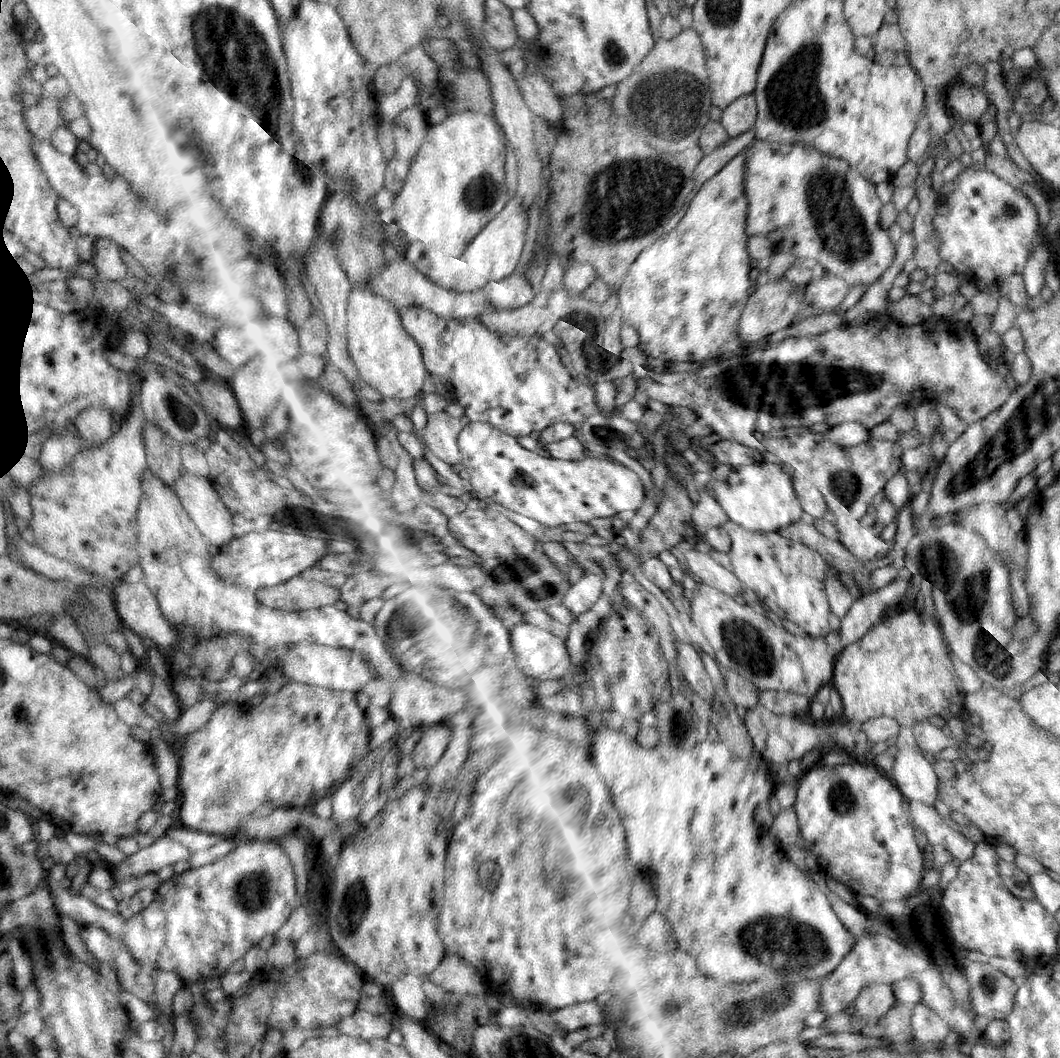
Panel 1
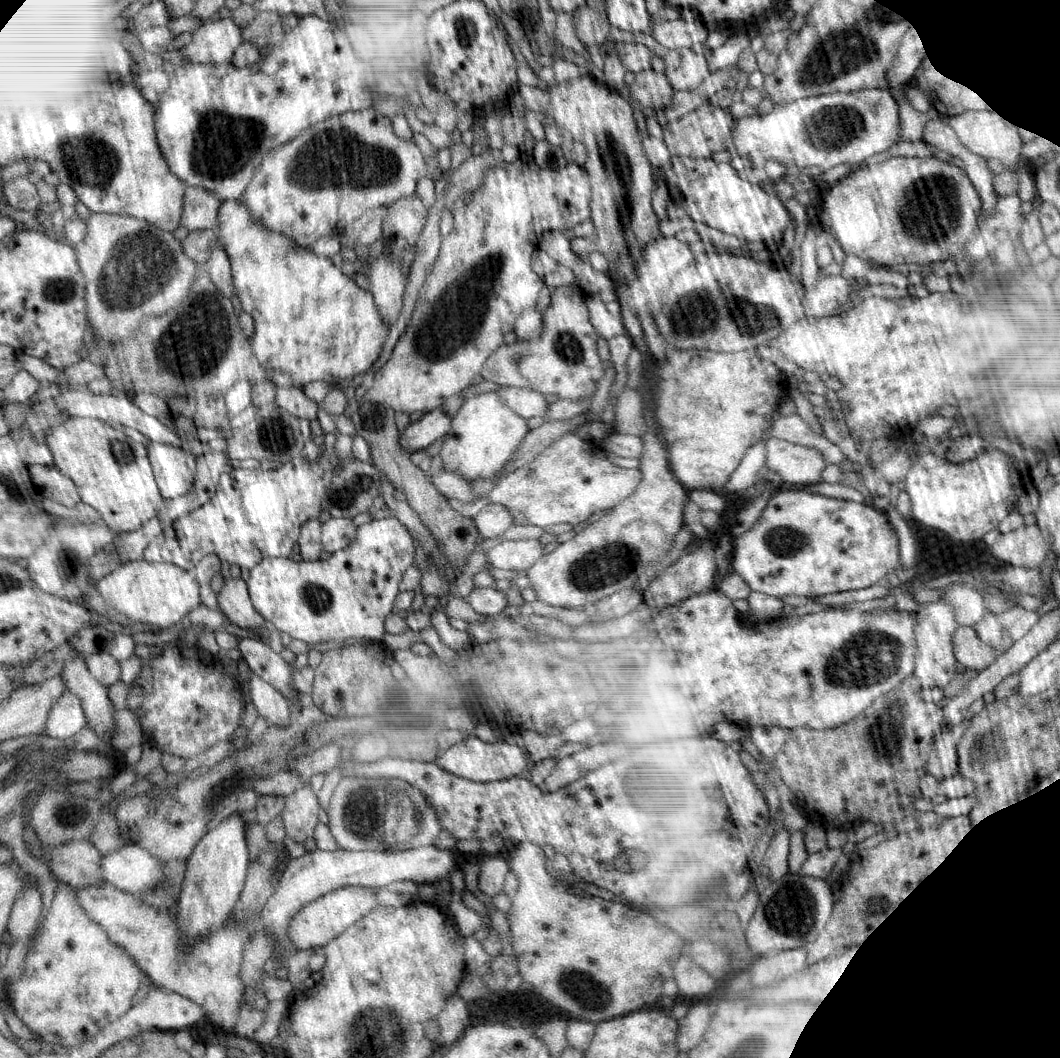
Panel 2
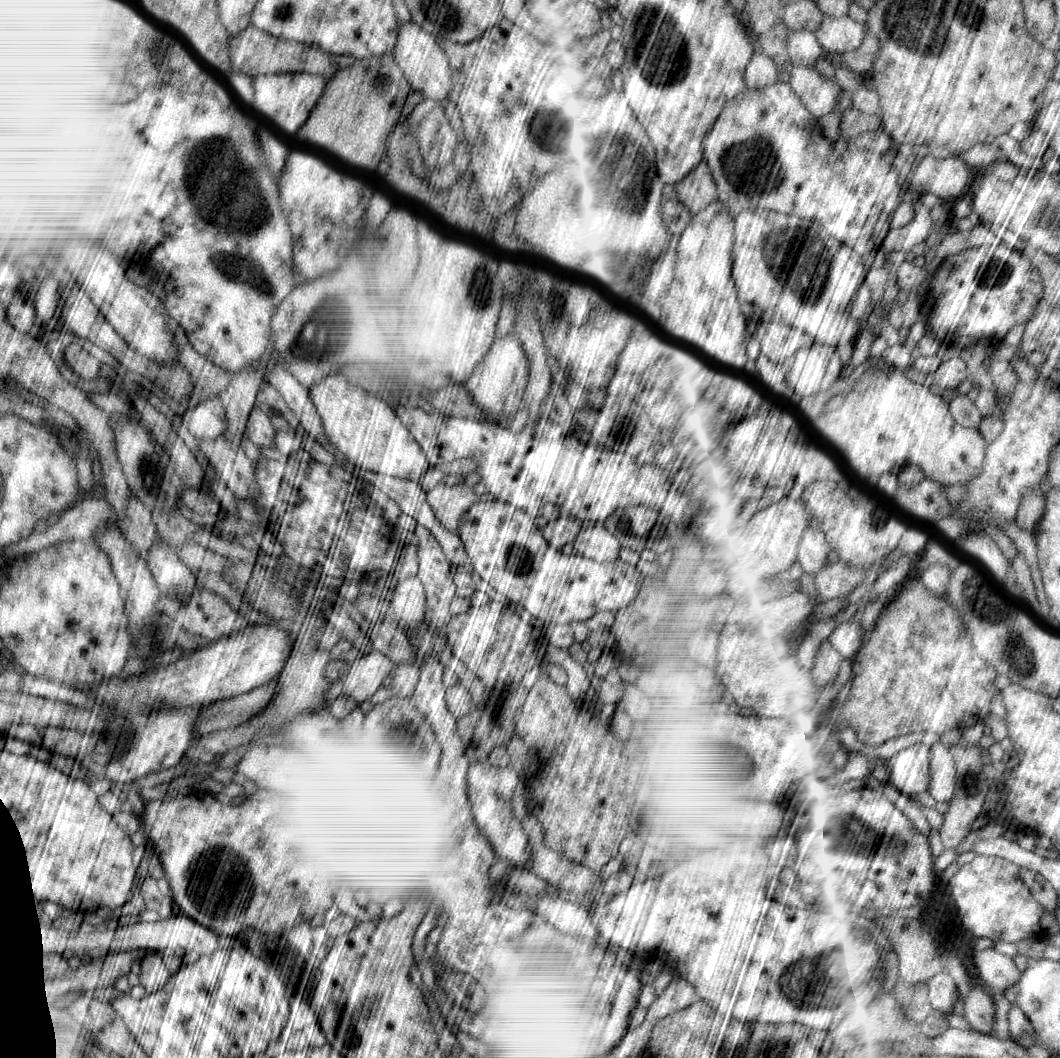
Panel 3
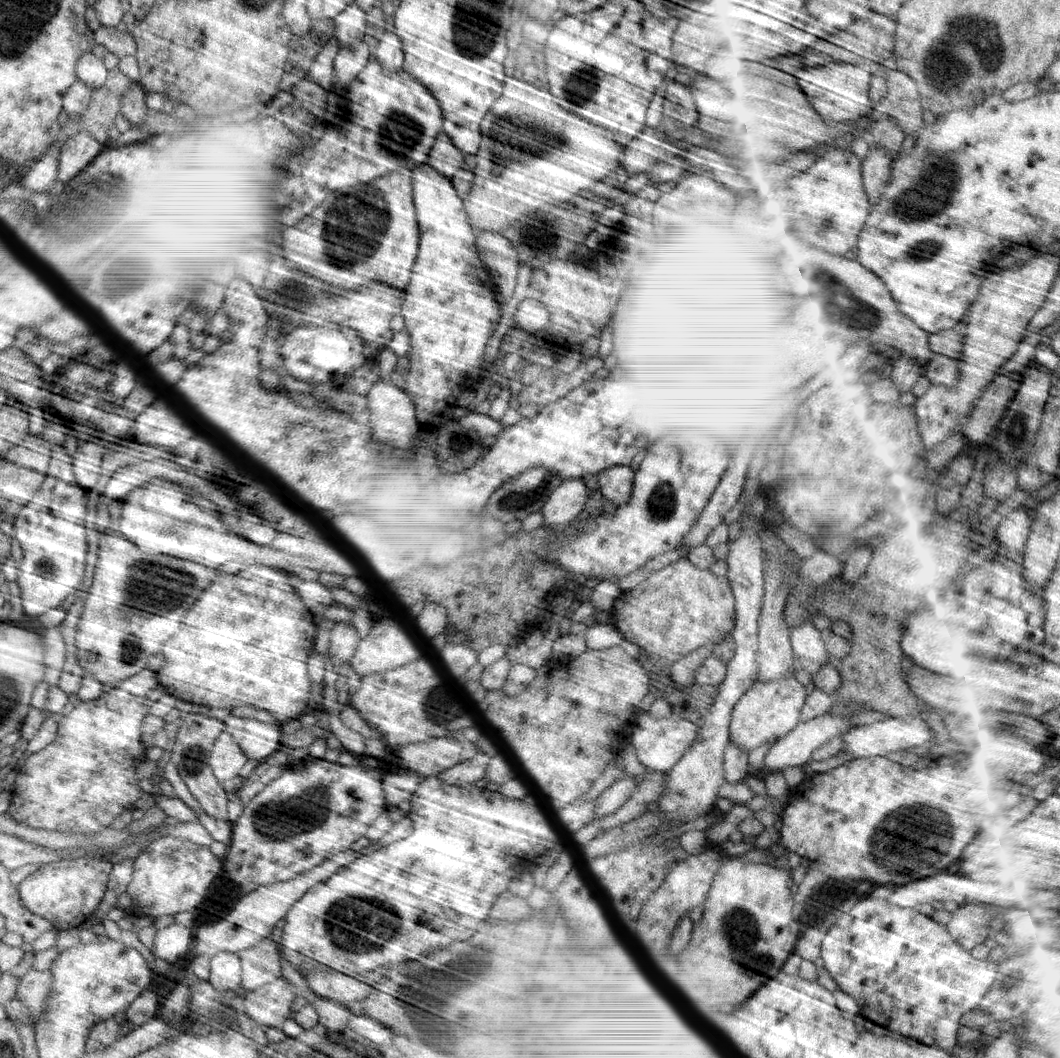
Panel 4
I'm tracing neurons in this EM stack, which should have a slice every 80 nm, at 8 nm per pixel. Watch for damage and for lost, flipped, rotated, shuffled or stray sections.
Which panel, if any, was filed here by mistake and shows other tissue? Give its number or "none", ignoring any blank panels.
none

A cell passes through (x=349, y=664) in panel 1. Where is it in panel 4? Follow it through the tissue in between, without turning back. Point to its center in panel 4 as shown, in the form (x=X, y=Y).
(x=898, y=733)

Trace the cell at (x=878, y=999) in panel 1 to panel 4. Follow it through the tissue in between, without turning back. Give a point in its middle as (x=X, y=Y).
(x=269, y=1007)

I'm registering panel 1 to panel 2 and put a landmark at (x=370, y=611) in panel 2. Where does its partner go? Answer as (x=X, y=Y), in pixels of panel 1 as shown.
(x=558, y=510)

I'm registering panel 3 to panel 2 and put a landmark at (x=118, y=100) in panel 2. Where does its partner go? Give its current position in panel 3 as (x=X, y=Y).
(x=725, y=45)

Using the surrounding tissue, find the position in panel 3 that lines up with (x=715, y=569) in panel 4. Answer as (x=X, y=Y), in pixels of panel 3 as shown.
(x=467, y=608)

